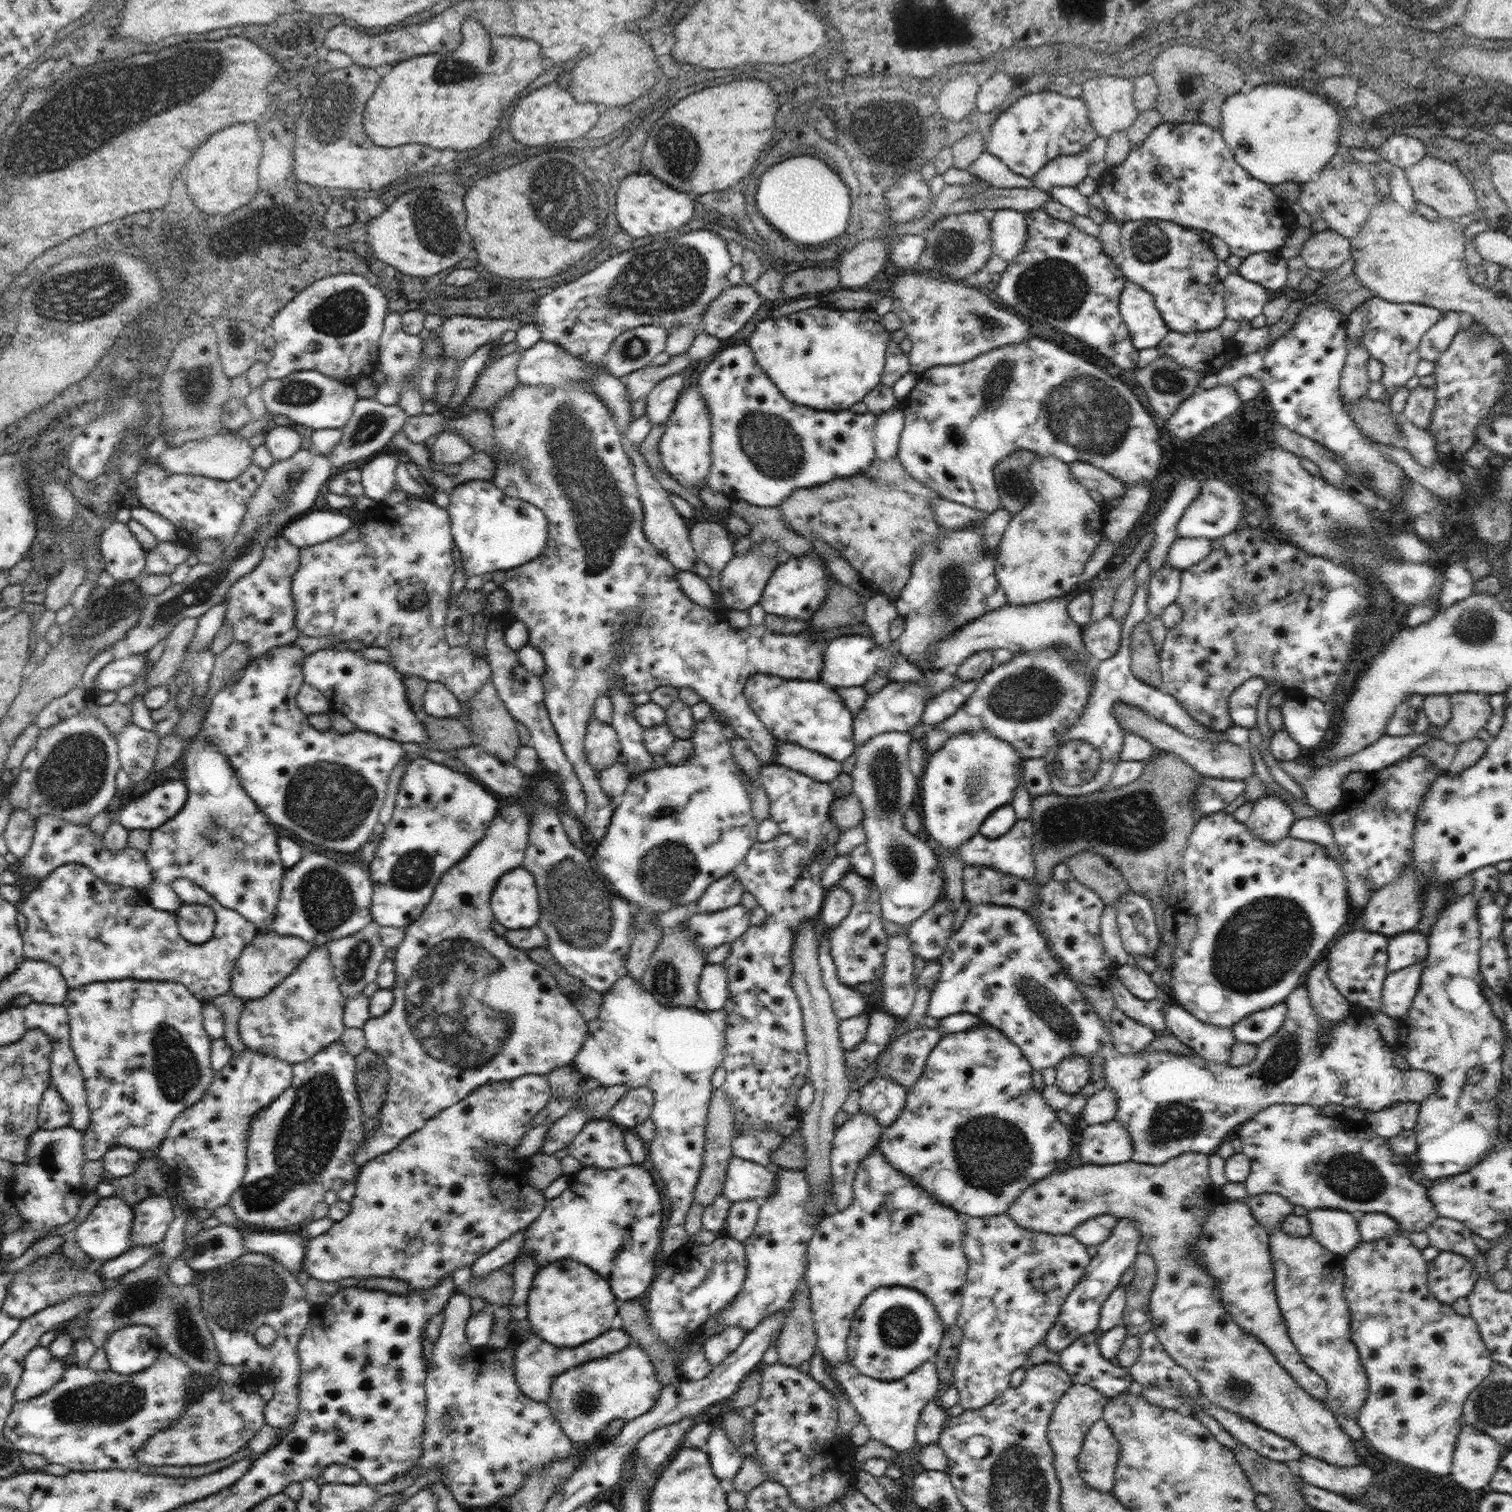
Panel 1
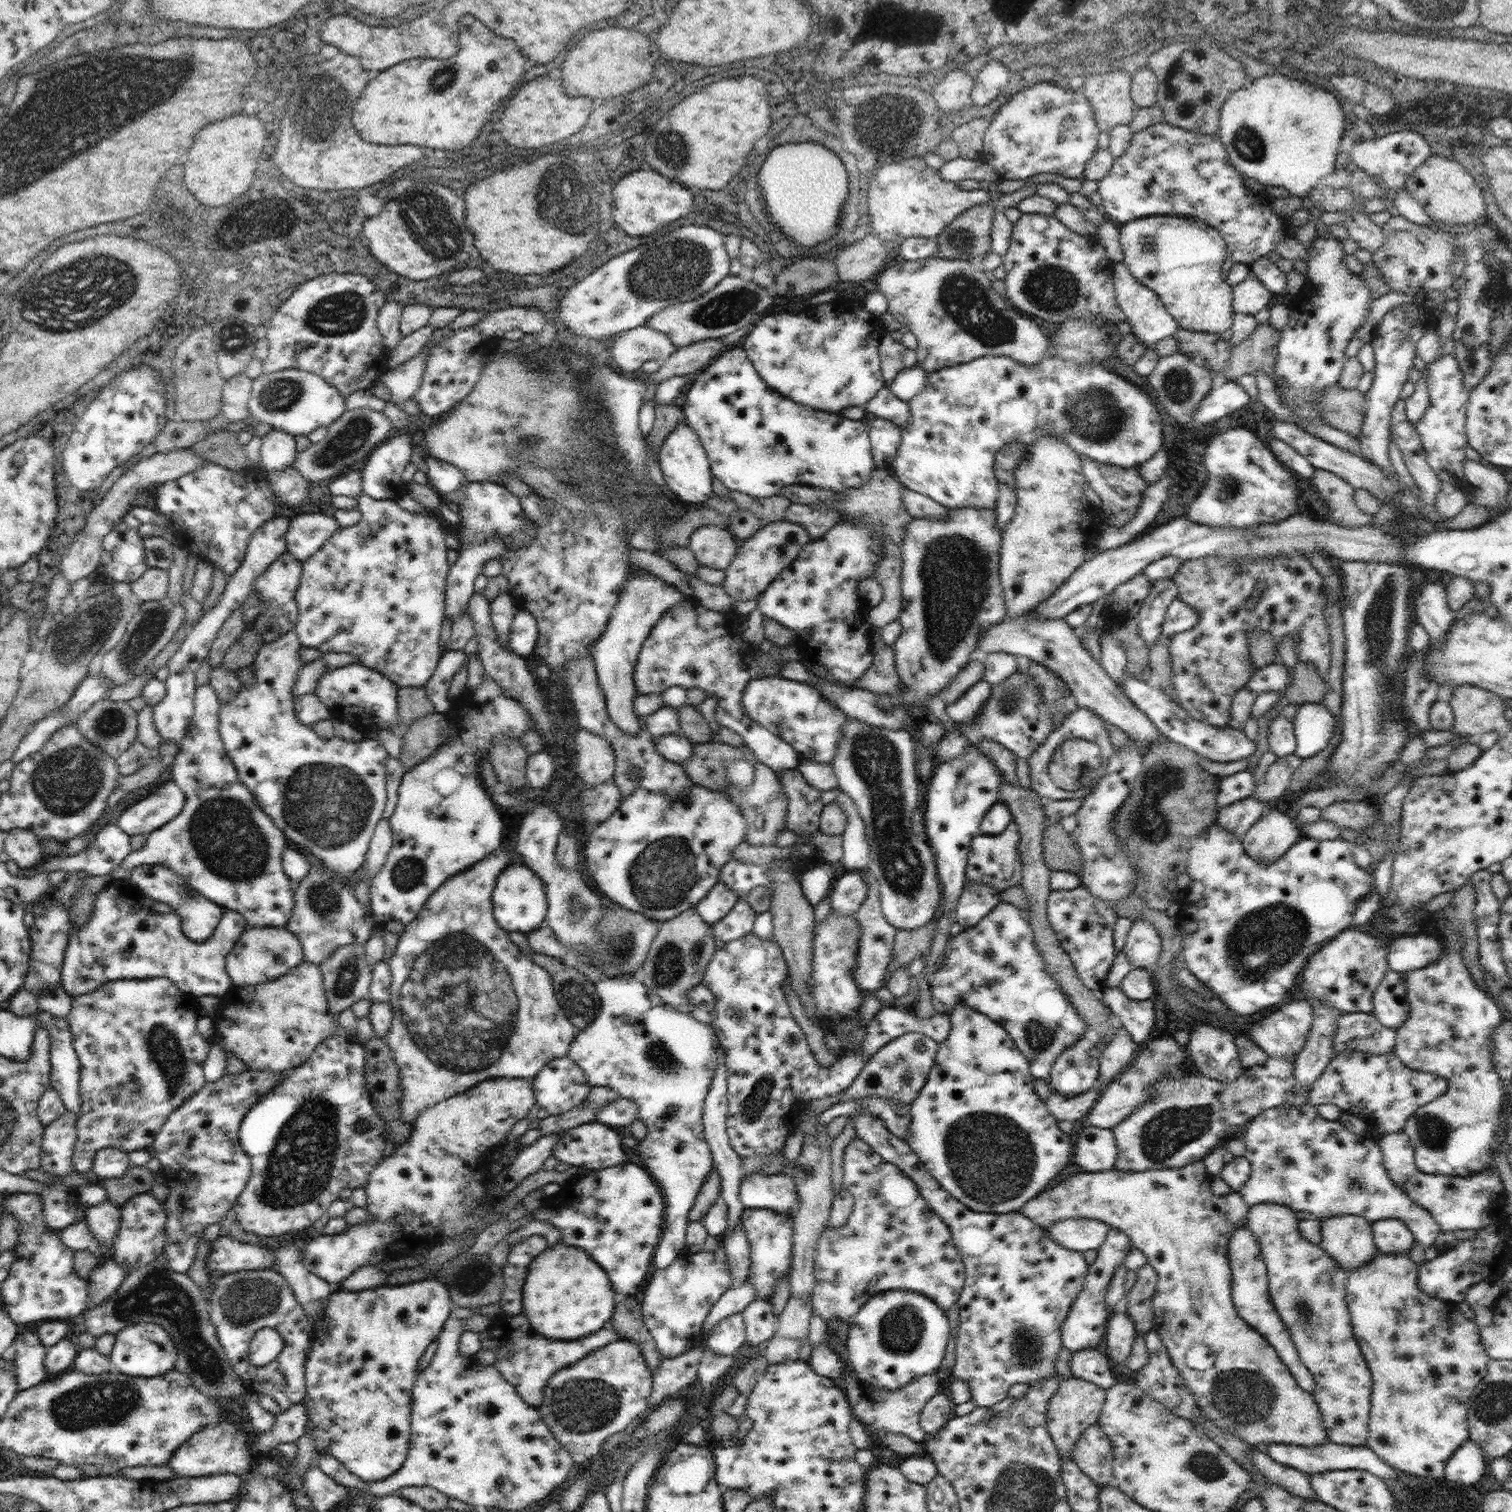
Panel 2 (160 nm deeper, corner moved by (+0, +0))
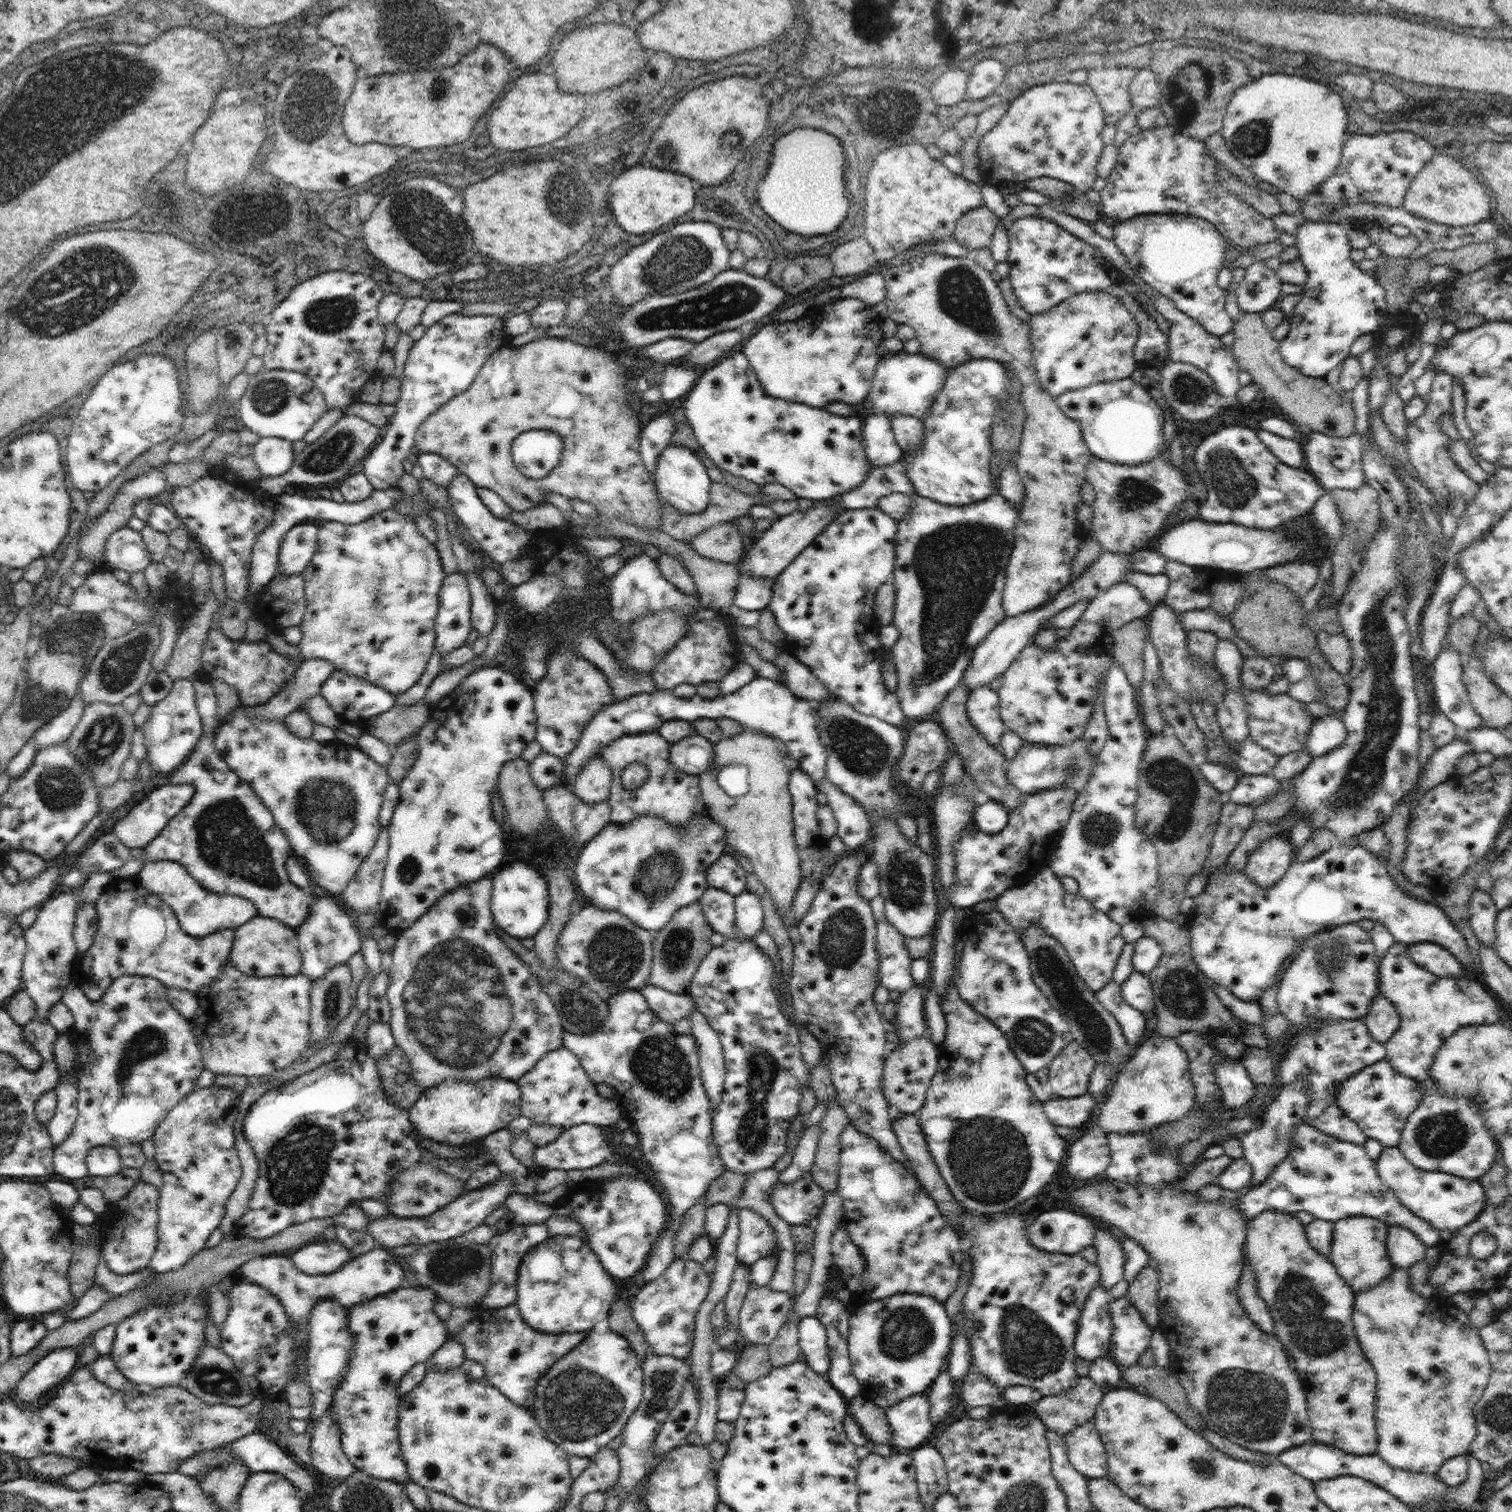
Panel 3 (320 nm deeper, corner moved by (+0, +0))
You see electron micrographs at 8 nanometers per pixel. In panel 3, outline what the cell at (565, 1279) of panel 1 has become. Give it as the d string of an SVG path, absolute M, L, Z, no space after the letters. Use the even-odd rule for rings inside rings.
M577 1235L549 1236L533 1249L528 1249L518 1269L516 1288L515 1304L524 1322L536 1330L550 1334L589 1331L596 1322L607 1318L616 1292L612 1277L606 1272L596 1253L588 1242Z

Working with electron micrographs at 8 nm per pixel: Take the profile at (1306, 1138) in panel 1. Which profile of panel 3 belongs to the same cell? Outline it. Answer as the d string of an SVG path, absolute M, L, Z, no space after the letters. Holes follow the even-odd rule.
M1304 1120L1300 1121L1292 1130L1290 1153L1282 1162L1275 1166L1273 1173L1260 1184L1249 1186L1245 1193L1237 1199L1238 1209L1244 1221L1252 1221L1264 1211L1279 1211L1280 1213L1296 1214L1304 1210L1315 1218L1328 1222L1337 1222L1349 1217L1376 1218L1388 1226L1402 1226L1411 1230L1427 1247L1435 1246L1440 1240L1439 1230L1422 1220L1421 1217L1406 1209L1398 1200L1396 1193L1386 1186L1378 1174L1375 1161L1368 1157L1364 1146L1340 1141L1322 1130L1310 1126Z

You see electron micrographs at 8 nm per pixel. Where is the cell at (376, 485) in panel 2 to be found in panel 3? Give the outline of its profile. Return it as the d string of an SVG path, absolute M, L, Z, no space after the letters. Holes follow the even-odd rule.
M454 313L429 326L425 335L413 344L405 362L396 412L385 425L387 431L382 441L361 462L360 468L376 490L398 488L398 479L404 472L402 463L415 445L418 427L451 398L468 390L486 359L502 347L506 334L509 334L507 320L502 317Z

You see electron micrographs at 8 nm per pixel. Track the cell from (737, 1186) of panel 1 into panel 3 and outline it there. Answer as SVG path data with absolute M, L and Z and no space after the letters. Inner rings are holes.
M812 1178L779 1182L769 1194L769 1201L779 1218L801 1227L816 1219L824 1207L825 1190Z

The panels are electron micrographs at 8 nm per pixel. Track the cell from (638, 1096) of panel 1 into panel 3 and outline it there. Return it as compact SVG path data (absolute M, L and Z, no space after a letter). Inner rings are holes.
M563 1046L546 1053L517 1084L522 1091L520 1116L529 1118L536 1124L568 1129L586 1122L602 1127L626 1119L620 1100L600 1096L596 1084L589 1078L586 1070L583 1070L577 1056Z

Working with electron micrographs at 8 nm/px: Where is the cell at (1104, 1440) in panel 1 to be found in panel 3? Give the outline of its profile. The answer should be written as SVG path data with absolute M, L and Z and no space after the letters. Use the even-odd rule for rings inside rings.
M1093 1420L1065 1434L1065 1443L1069 1461L1078 1472L1089 1479L1107 1476L1107 1452Z

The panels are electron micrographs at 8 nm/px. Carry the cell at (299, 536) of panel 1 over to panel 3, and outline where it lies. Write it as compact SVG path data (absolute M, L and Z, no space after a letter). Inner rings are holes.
M308 522L294 525L280 543L277 573L301 574L316 550L319 524Z

